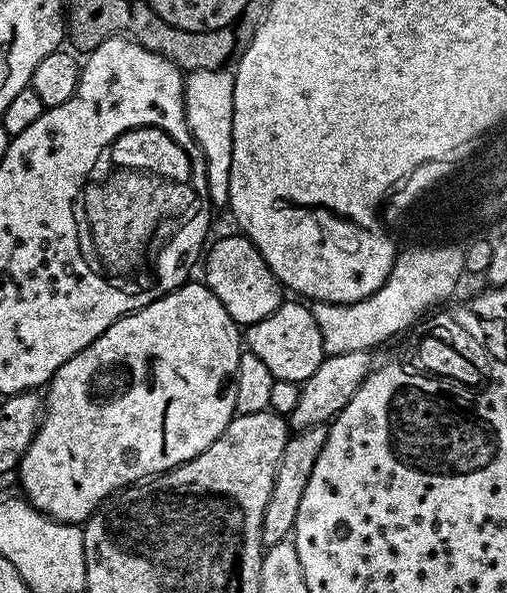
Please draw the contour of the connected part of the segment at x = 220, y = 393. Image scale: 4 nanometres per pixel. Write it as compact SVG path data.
M187 283L176 291L156 299L150 305L145 305L143 309L137 309L135 313L127 313L126 316L112 323L104 335L100 335L84 351L72 355L60 371L51 379L48 388L44 393L44 412L41 414L41 421L35 431L31 445L27 447L22 461L16 468L16 476L22 484L21 492L25 500L30 502L30 506L39 509L48 517L53 517L55 521L65 521L67 523L85 523L90 520L90 516L98 510L103 501L114 496L115 493L123 490L128 485L133 485L146 478L155 476L159 473L167 473L169 469L174 469L178 465L183 465L185 461L191 461L200 451L212 447L216 439L228 427L228 423L236 416L236 383L234 376L238 374L238 364L240 355L244 351L243 330L224 311L224 303L212 295L210 288L205 283Z

